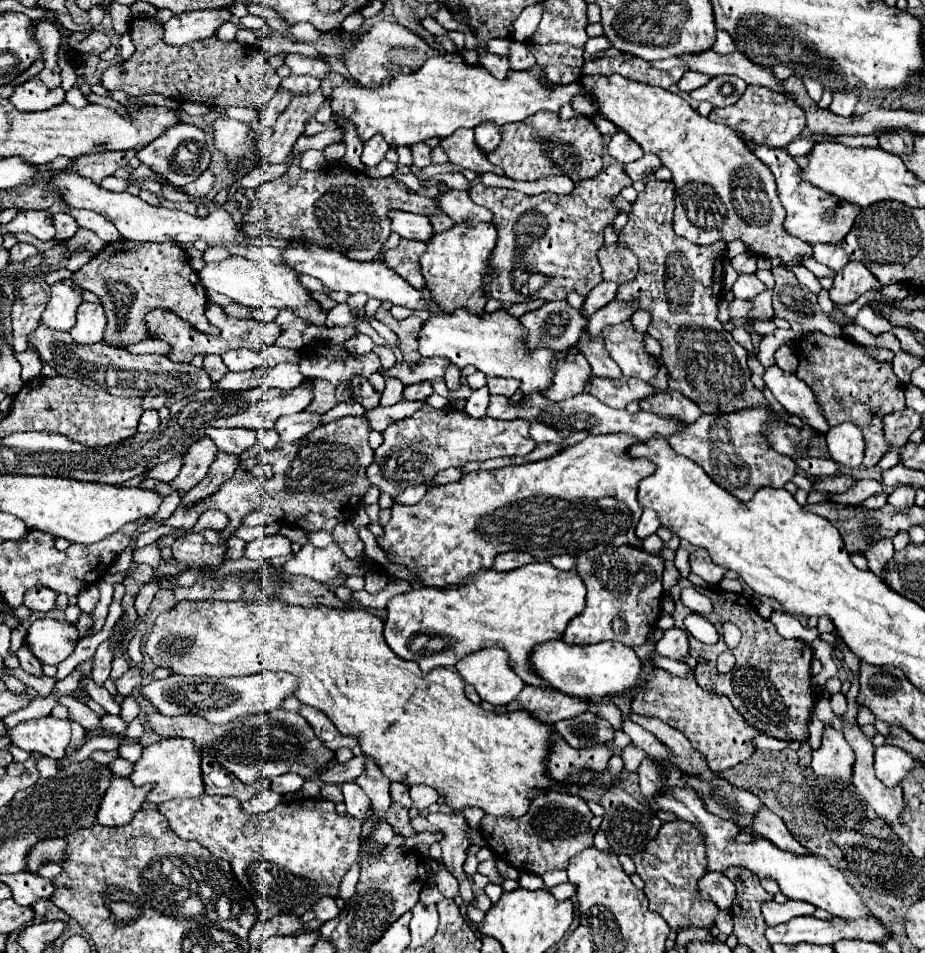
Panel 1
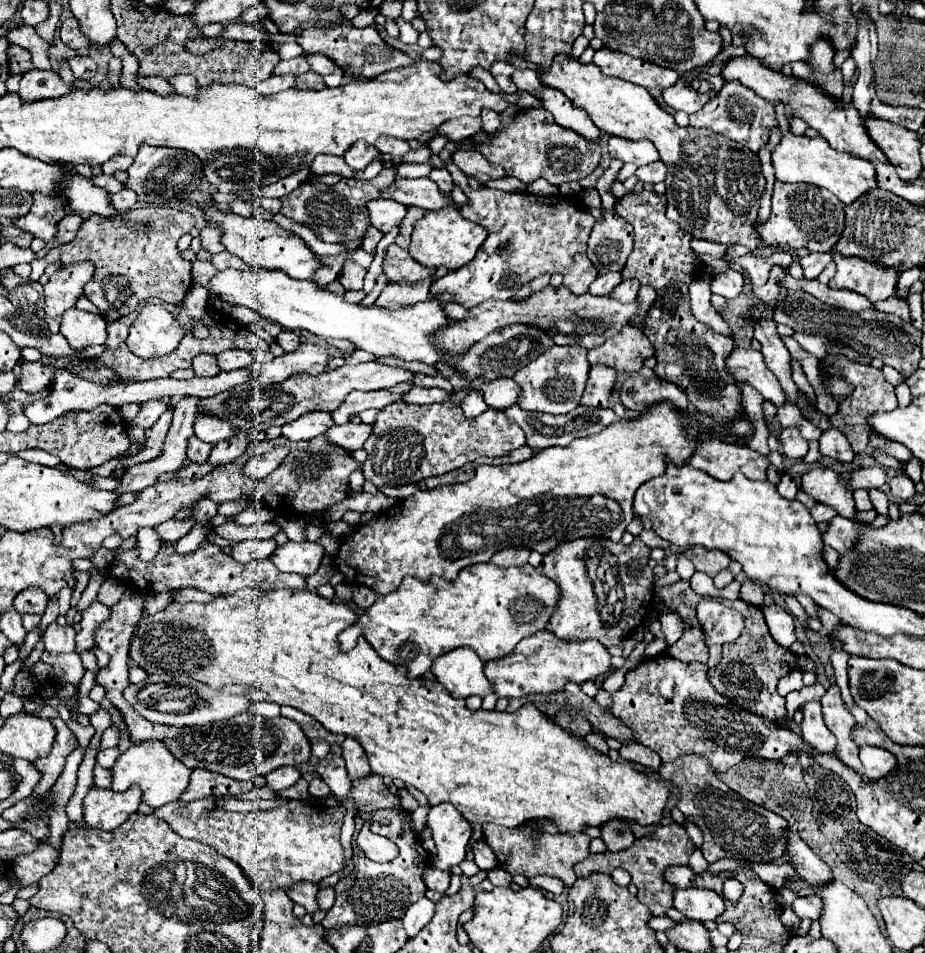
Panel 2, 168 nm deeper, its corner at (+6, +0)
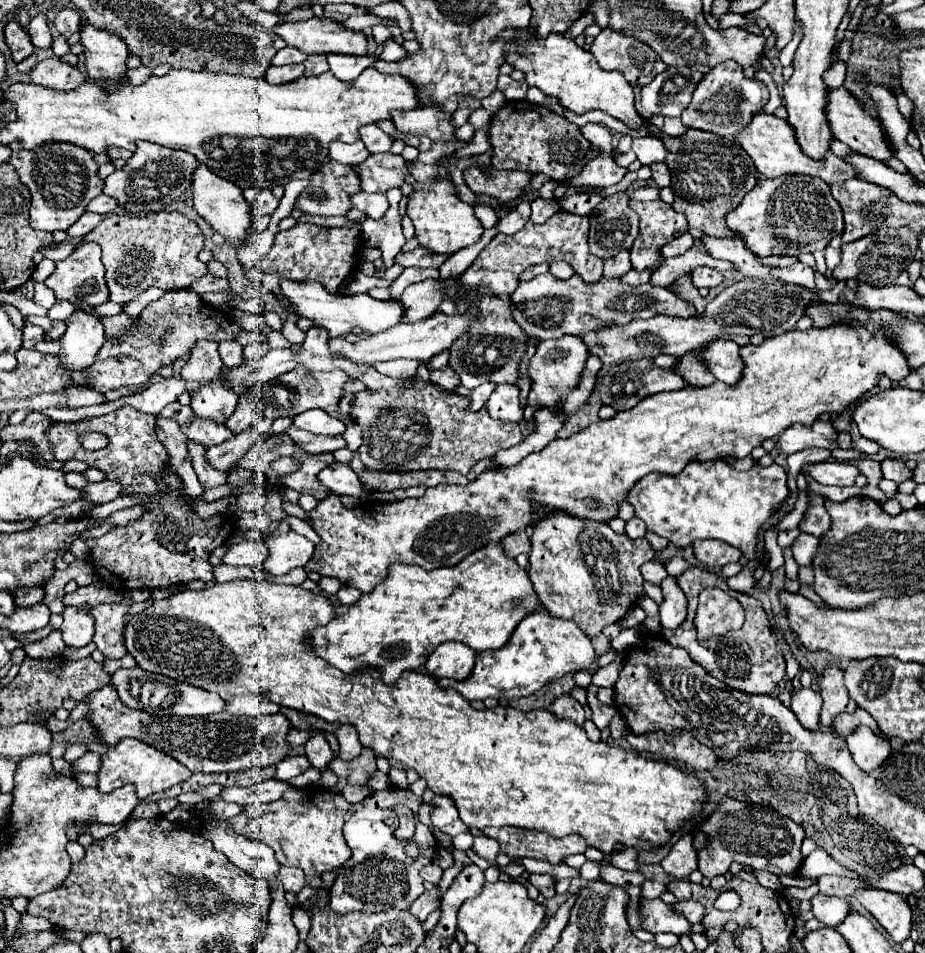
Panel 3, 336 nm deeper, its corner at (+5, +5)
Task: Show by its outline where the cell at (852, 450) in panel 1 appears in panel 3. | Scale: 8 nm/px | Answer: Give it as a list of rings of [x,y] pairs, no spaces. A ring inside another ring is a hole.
[[[815,420],[809,426],[803,424],[793,424],[787,432],[781,436],[781,450],[783,454],[793,454],[805,448],[827,448],[835,450],[837,448],[837,430],[831,426],[831,422]]]

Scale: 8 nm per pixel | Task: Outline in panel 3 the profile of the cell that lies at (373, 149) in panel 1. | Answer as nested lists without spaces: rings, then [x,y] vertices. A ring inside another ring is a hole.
[[[335,140],[329,146],[329,158],[335,160],[335,162],[339,162],[339,164],[355,166],[355,164],[365,162],[367,156],[369,156],[369,152],[365,152],[365,146],[363,146],[361,140],[353,142],[353,144],[345,144],[341,140]]]

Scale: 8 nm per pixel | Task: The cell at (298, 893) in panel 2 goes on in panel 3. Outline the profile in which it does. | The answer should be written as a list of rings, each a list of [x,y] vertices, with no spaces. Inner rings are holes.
[[[281,866],[277,872],[277,878],[281,880],[285,892],[299,892],[305,886],[305,874],[301,872],[301,868],[293,868],[293,866]]]

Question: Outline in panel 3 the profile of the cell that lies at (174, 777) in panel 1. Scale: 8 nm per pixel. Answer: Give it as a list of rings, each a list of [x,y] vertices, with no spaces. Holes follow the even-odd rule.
[[[125,738],[125,740],[119,740],[119,744],[111,746],[105,754],[101,754],[101,766],[97,772],[97,790],[107,794],[119,786],[135,784],[137,796],[145,798],[145,796],[161,792],[169,786],[175,786],[191,776],[193,776],[193,772],[189,768],[185,768],[181,762],[177,762],[175,758],[171,758],[135,738]]]

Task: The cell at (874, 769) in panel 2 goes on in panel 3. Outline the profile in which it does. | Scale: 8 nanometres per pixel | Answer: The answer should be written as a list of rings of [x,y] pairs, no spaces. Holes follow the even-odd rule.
[[[865,726],[855,728],[845,740],[853,760],[865,772],[871,772],[877,766],[881,766],[883,760],[891,754],[889,740],[877,736],[871,728],[865,728]]]

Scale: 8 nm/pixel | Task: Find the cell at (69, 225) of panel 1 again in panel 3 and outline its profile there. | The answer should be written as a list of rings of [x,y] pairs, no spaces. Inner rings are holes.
[[[85,212],[69,230],[67,230],[67,234],[69,234],[69,238],[73,238],[73,240],[79,240],[79,238],[83,238],[85,234],[89,234],[97,224],[101,222],[101,216],[99,214],[93,214],[93,212]]]

